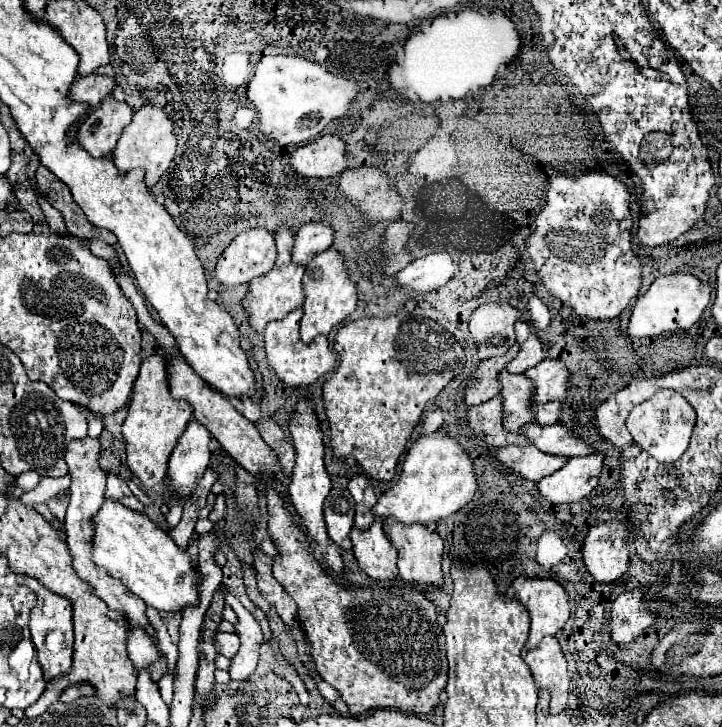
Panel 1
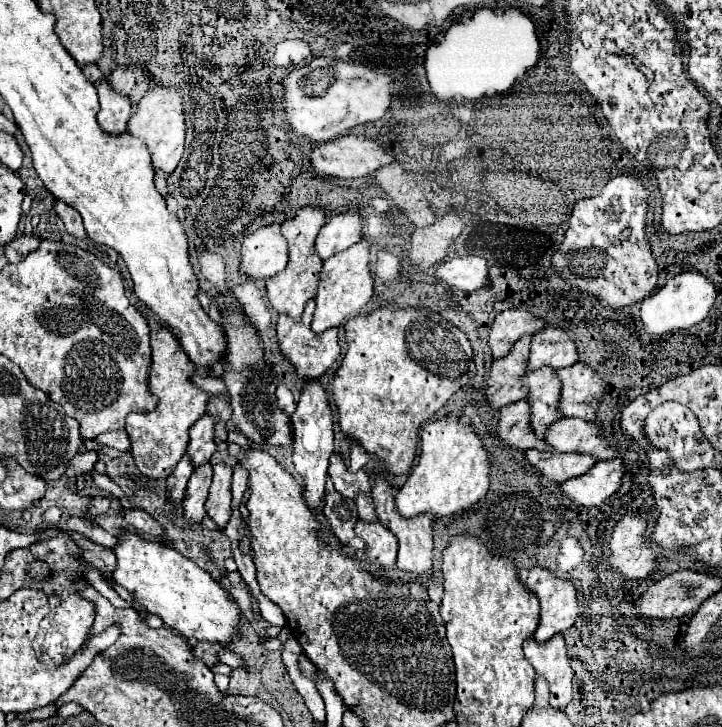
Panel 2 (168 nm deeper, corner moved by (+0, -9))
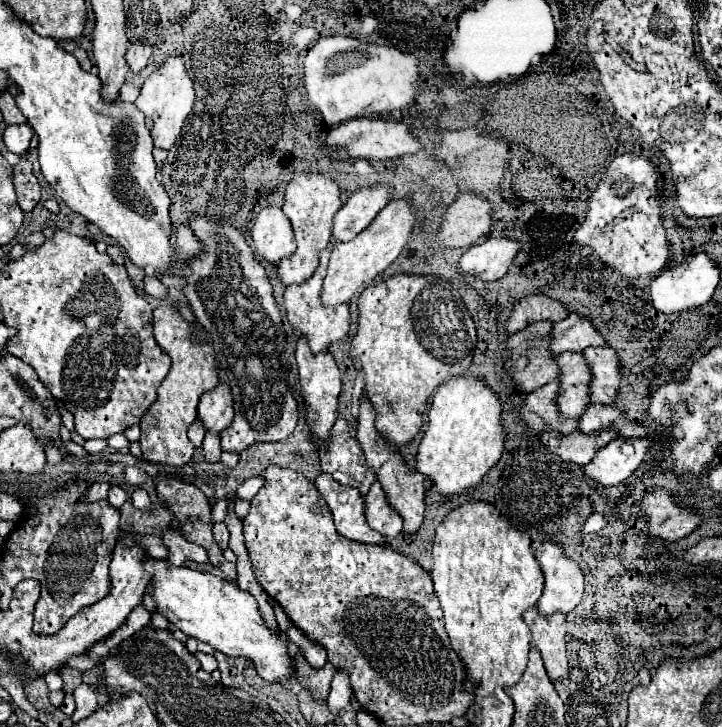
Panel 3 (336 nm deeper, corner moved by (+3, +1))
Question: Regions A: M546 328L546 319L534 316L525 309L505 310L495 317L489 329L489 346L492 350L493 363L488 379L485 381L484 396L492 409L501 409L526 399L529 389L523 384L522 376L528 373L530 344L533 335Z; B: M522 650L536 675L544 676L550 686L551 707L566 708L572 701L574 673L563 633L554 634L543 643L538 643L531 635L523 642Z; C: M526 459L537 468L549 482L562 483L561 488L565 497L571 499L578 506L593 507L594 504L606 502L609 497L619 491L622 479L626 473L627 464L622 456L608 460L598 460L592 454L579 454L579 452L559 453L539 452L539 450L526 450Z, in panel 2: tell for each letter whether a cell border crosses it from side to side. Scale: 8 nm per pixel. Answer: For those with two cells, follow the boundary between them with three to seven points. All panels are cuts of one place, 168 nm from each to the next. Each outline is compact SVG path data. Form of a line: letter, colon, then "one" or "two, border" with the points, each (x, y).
A: two, border (532, 335), (525, 333), (504, 356), (493, 359)
B: one
C: two, border (598, 460), (581, 475), (571, 477), (562, 483)

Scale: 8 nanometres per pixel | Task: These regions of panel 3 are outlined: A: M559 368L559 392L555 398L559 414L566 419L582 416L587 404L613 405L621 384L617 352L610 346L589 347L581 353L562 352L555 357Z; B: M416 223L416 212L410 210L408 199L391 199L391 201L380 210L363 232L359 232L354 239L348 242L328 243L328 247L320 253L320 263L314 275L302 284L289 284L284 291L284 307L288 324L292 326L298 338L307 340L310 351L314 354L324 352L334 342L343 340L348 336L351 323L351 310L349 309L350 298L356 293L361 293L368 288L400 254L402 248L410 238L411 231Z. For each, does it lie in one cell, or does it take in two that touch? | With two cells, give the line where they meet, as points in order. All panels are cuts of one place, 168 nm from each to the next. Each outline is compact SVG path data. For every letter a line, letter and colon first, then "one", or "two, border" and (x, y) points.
A: two, border (581, 353), (590, 373), (587, 387), (589, 402)
B: two, border (333, 242), (330, 247), (319, 298), (324, 305), (348, 303)

